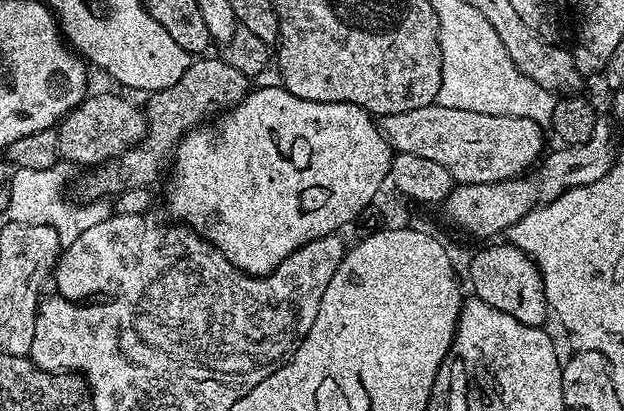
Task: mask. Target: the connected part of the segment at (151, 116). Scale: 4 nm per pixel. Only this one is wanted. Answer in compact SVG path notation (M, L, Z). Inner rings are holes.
M204 55L193 60L186 75L182 75L182 79L174 83L174 87L166 87L147 98L148 131L144 138L126 150L117 160L105 161L103 165L85 172L88 173L84 177L84 193L88 196L85 198L112 199L115 198L115 193L154 184L159 179L160 172L163 169L165 172L166 166L175 154L176 145L186 133L198 125L205 124L213 115L231 109L246 96L250 91L250 78L238 71L238 67L230 67L230 63L224 60L223 56L212 56Z

